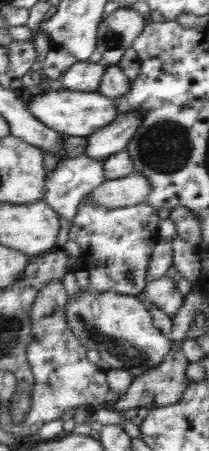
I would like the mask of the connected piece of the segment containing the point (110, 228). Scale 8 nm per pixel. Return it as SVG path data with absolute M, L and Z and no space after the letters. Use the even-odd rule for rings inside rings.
M88 194L84 196L84 200L77 207L77 212L73 222L71 223L71 227L69 230L69 238L75 242L75 244L79 244L80 252L82 254L81 259L83 260L84 268L89 272L89 286L88 288L92 291L97 292L117 292L117 294L123 295L132 295L138 296L142 293L147 286L147 266L149 266L149 260L151 258L151 252L153 252L154 246L161 240L162 236L160 235L160 222L162 219L159 218L158 211L155 210L153 206L149 206L147 202L143 201L141 203L137 203L135 206L123 206L117 208L108 208L105 206L99 206L95 202L88 202L86 198ZM133 273L133 277L131 277L131 281L127 281L127 274Z

